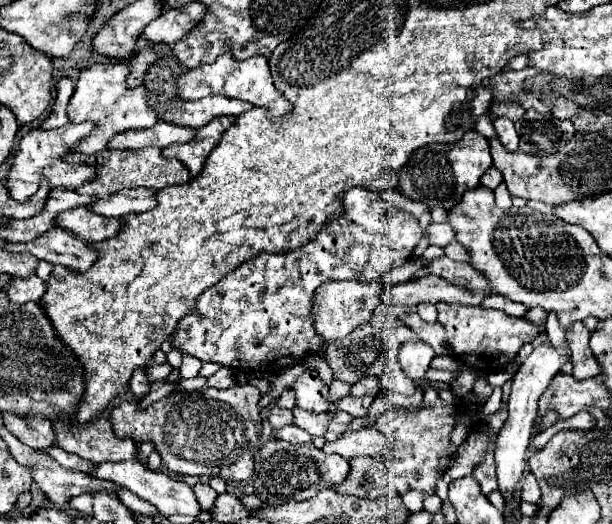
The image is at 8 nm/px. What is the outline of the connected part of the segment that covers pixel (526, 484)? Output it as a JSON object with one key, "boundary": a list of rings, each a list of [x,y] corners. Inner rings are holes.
{"boundary":[[[527,474],[521,480],[521,500],[531,502],[531,504],[539,504],[539,498],[541,498],[539,484],[537,484],[537,480],[535,480],[533,474]]]}

